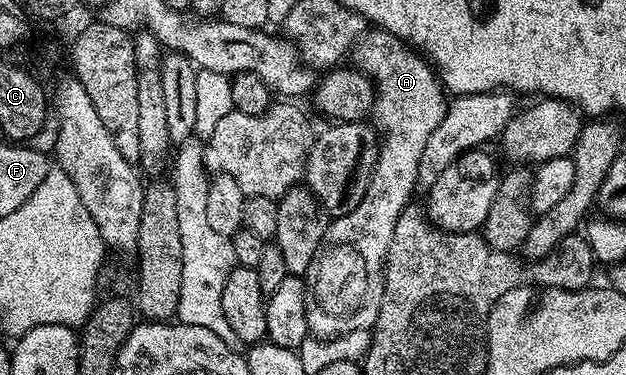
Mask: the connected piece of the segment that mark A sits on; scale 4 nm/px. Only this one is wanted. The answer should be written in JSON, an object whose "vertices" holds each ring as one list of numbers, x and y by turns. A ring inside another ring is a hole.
{"vertices":[[379,29,365,30,364,36,356,42,350,59,353,59,351,62,355,70,361,71,376,88,370,119,382,138,370,185,362,201,353,211,336,215,333,223,331,220,325,226,318,253,314,253,314,261,310,261,308,274,303,276,308,330,317,339,333,339,342,333,350,333,363,327,371,329,378,321,378,309,382,309,384,292,384,258,388,252,390,237,394,237,394,225,398,217,404,212,404,208,409,206,411,199,408,198,411,197,412,190,417,190,422,149,426,149,430,133,434,133,434,129,438,129,438,125,446,117,449,105,444,85,440,82,433,64,423,54,417,53,407,43,394,37,394,33]]}

